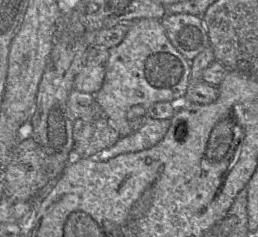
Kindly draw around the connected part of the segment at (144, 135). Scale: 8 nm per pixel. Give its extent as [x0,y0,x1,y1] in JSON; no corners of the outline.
[95,116,171,160]

